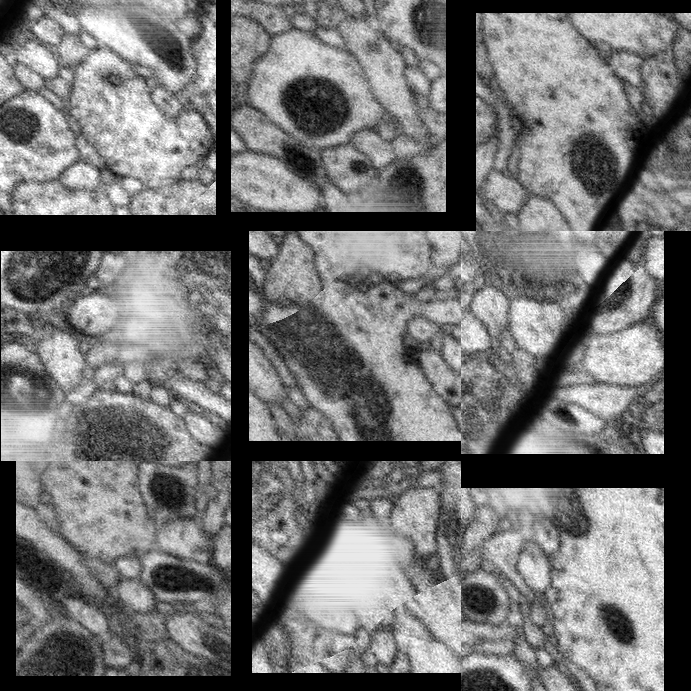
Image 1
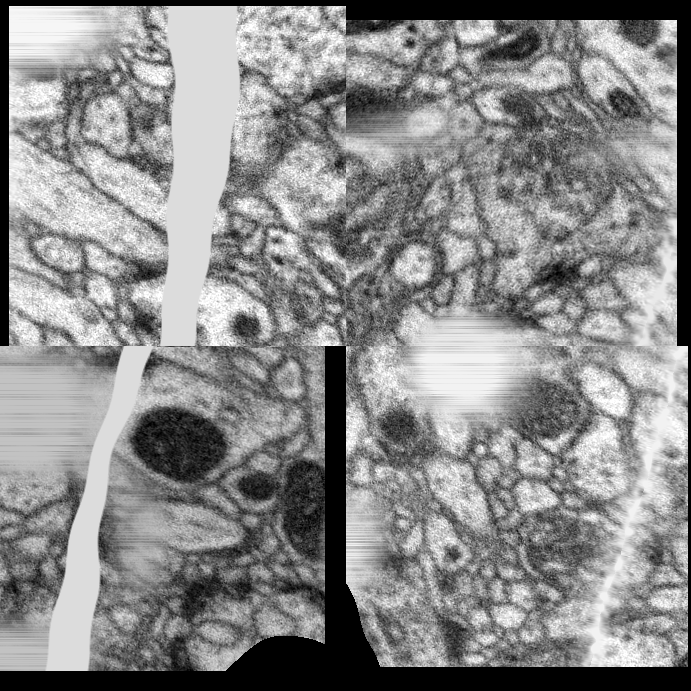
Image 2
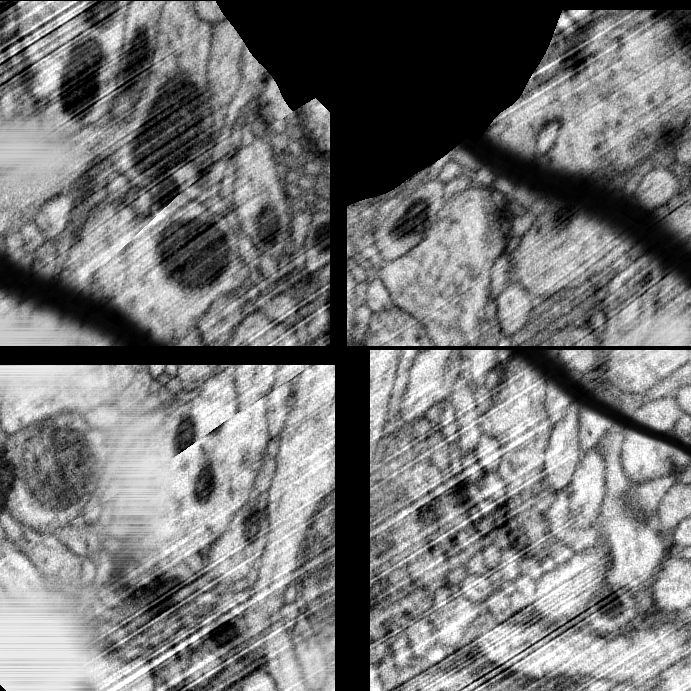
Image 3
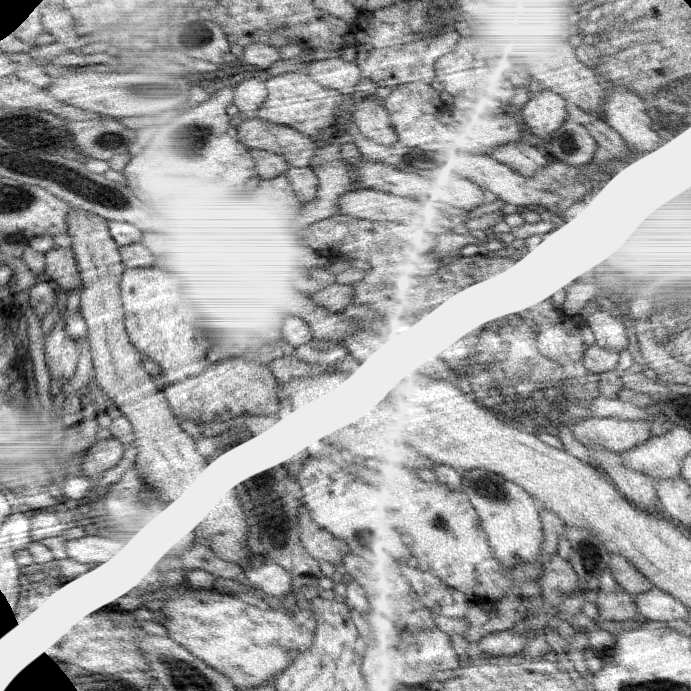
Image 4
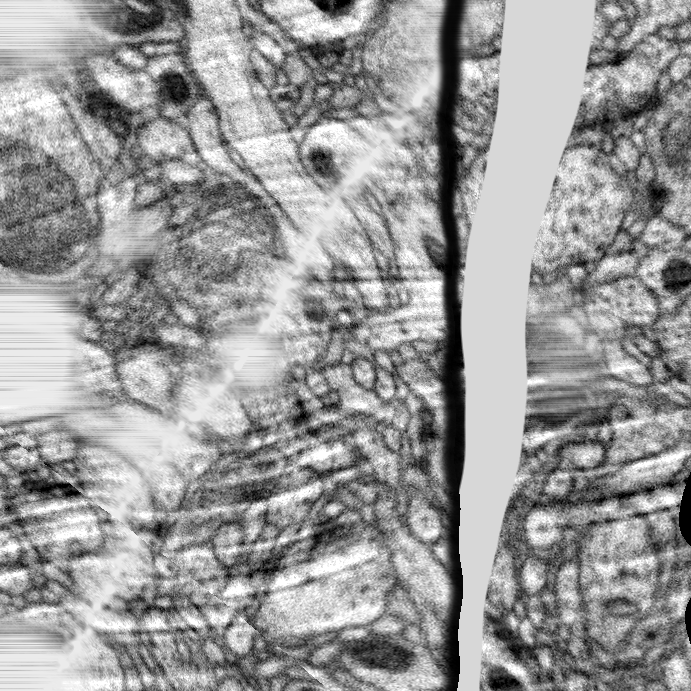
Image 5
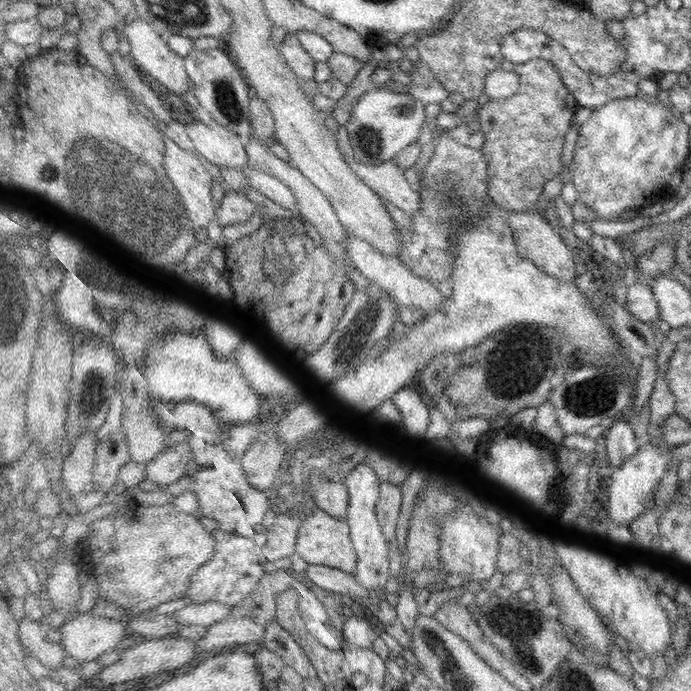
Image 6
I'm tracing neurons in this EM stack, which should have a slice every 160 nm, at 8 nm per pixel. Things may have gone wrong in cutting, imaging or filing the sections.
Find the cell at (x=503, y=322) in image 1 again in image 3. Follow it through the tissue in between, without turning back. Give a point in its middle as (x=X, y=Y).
(x=680, y=500)

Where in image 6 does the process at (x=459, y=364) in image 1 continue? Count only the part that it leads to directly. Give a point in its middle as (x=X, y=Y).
(x=676, y=305)

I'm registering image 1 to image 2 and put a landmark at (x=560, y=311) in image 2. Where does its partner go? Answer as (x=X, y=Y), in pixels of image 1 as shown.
(x=198, y=412)

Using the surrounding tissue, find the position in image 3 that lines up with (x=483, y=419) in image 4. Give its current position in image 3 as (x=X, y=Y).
(x=307, y=532)

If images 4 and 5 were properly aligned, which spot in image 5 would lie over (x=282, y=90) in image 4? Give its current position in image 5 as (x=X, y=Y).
(x=214, y=621)

